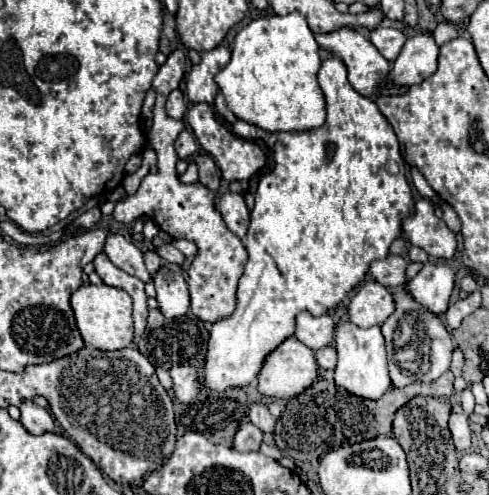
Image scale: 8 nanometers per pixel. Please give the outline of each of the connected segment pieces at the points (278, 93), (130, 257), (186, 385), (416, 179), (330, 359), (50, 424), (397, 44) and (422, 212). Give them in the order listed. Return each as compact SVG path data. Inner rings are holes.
M300 13L288 15L266 15L250 21L242 27L232 45L230 63L214 77L222 95L226 97L228 109L242 121L256 125L264 131L310 131L324 123L324 95L318 87L316 73L320 69L320 47L310 31L306 19Z
M120 233L108 235L102 251L116 267L124 269L126 273L130 273L142 281L150 281L150 275L142 261L142 251L138 247L134 247L130 241L126 241Z
M190 365L172 367L170 375L174 379L174 393L182 403L192 403L198 399L200 381L198 381L198 373L194 367Z
M411 167L411 176L417 191L422 197L431 198L435 195L434 190L428 185L427 181L416 167Z
M332 345L316 351L316 361L320 369L334 369L336 367L336 349Z
M24 401L20 405L20 411L22 411L20 423L30 435L44 435L44 433L54 433L56 431L52 415L46 409L36 407L32 401Z
M378 27L370 33L370 41L388 61L394 61L406 43L406 35L392 27Z
M418 199L414 203L414 213L402 219L402 231L412 245L424 249L432 257L450 259L456 251L456 235L452 231L438 233L438 229L440 219L428 199Z

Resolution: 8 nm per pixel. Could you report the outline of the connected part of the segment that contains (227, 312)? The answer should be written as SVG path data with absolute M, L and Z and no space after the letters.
M176 49L166 59L166 63L158 69L152 81L152 89L156 91L156 105L154 105L154 123L152 123L152 131L148 139L158 157L158 163L156 163L158 173L146 175L134 195L118 201L112 217L120 223L132 223L142 215L148 215L164 233L172 235L174 239L192 239L198 245L196 261L192 261L188 269L190 311L202 321L216 323L230 317L236 309L236 287L244 271L246 249L242 241L226 227L220 213L214 209L214 191L210 191L198 181L192 185L182 185L174 171L174 159L176 159L174 141L178 133L184 129L184 123L168 117L164 111L164 103L170 91L178 89L184 77L184 71L186 71L184 51Z

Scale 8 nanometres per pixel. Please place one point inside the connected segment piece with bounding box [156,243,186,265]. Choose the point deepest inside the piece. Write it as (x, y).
(169, 252)

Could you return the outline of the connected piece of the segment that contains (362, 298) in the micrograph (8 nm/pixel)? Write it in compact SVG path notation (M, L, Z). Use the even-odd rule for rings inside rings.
M366 281L348 303L348 321L358 327L382 325L392 311L392 291L376 281Z

